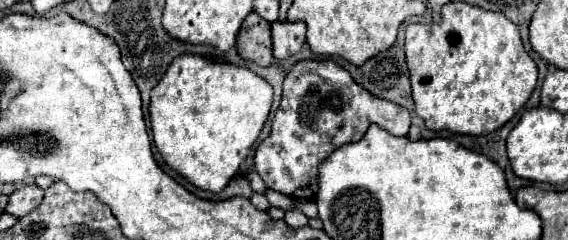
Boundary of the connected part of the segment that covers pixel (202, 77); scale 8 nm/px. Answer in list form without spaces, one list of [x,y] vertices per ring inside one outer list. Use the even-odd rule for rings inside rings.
[[[180,54],[150,98],[150,128],[164,162],[194,186],[220,192],[238,174],[272,106],[272,86],[248,68]]]

